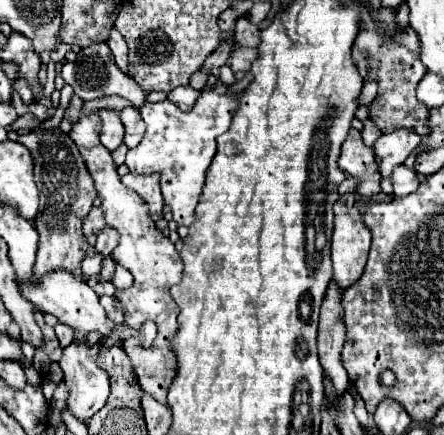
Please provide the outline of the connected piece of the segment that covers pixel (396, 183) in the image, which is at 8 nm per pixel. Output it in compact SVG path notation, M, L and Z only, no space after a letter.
M403 164L397 166L397 168L393 168L391 182L393 182L393 194L395 194L395 196L407 196L407 194L415 192L415 188L419 186L415 172L409 170L409 168L403 166Z

